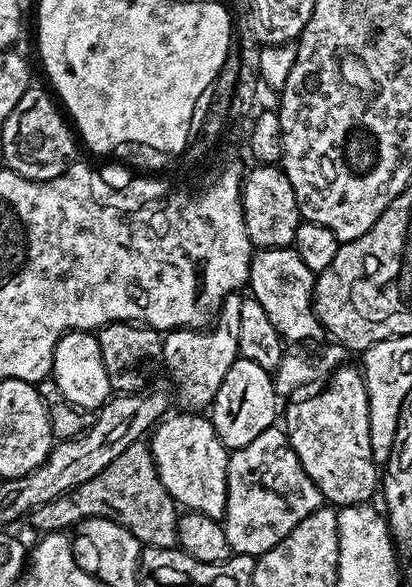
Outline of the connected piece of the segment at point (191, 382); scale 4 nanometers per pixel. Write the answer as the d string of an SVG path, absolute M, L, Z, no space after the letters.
M234 294L229 296L223 302L220 312L217 313L215 323L204 329L195 328L178 328L174 331L164 333L161 341L161 360L169 367L169 372L173 376L177 376L177 396L175 392L175 404L181 412L192 412L201 414L212 405L215 394L219 390L219 386L223 382L223 378L227 378L227 370L231 370L231 366L239 358L239 310L241 309L242 297Z

